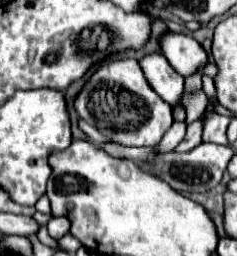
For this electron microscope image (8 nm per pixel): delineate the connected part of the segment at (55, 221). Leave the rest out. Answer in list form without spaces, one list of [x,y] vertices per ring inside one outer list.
[[[52,217],[48,221],[48,233],[54,237],[54,239],[60,239],[64,233],[70,231],[70,219],[68,217]]]

